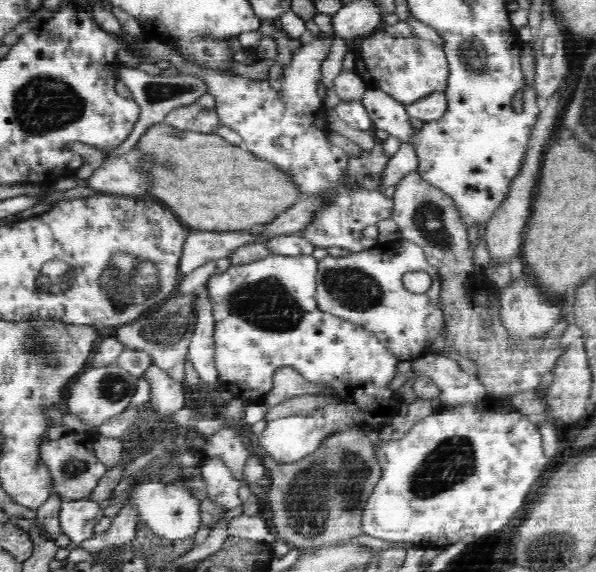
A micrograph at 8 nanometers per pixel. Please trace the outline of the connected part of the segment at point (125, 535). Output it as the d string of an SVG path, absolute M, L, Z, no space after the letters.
M127 501L113 518L109 529L101 534L80 541L77 546L90 552L100 552L101 549L112 548L112 545L130 544L136 534L140 517L136 505Z

